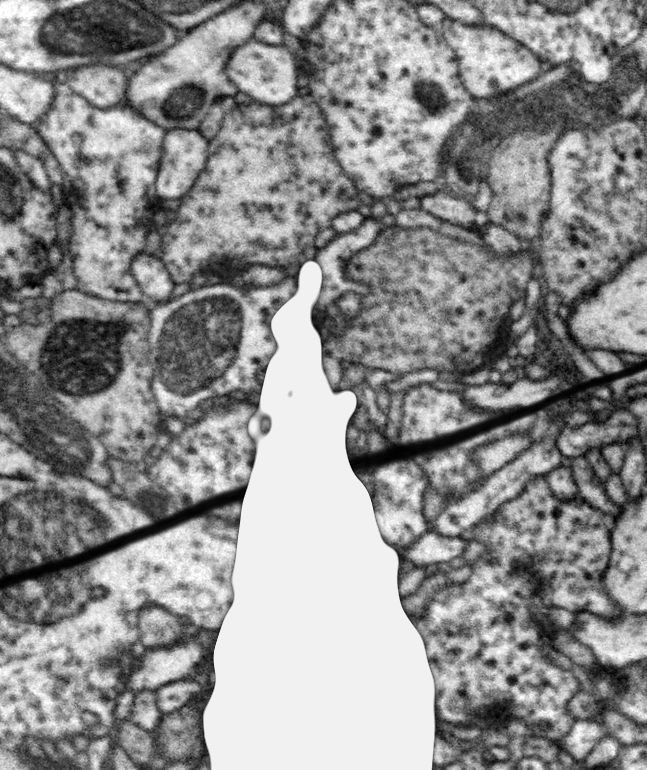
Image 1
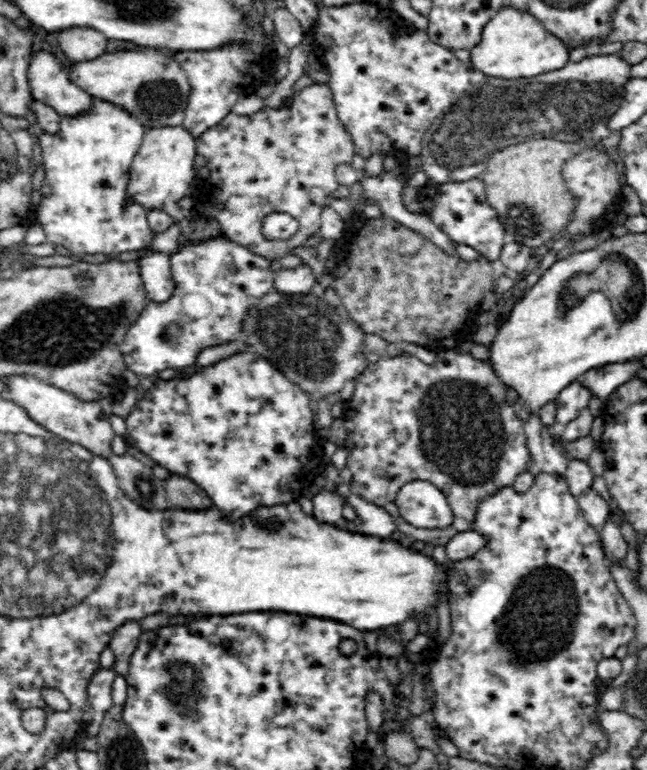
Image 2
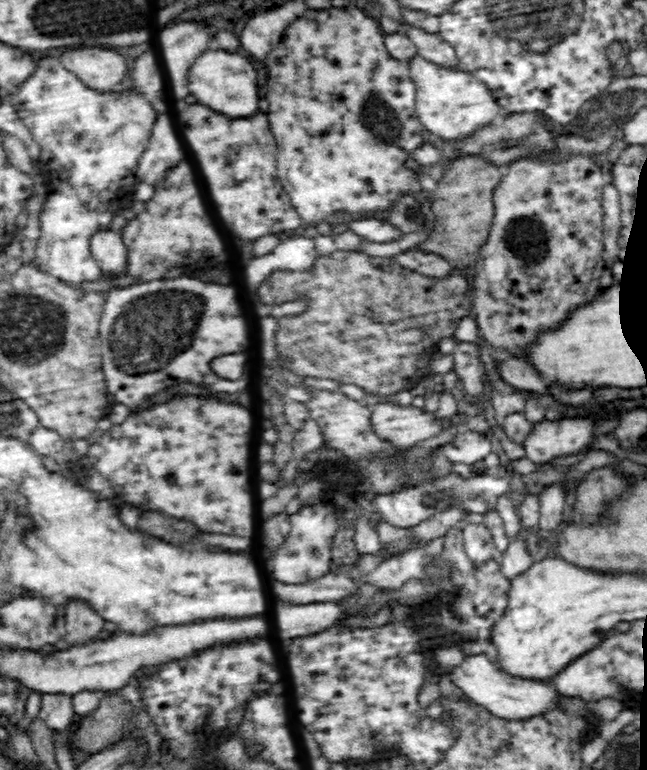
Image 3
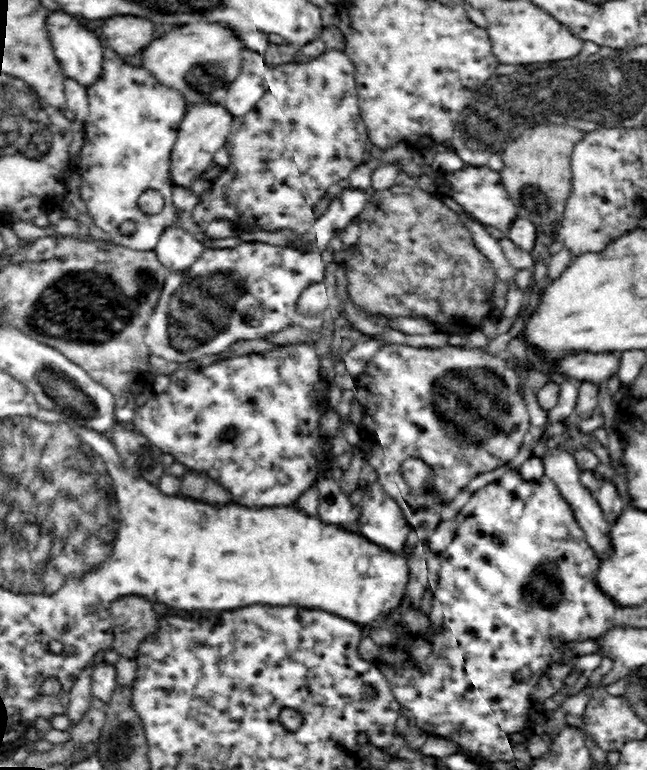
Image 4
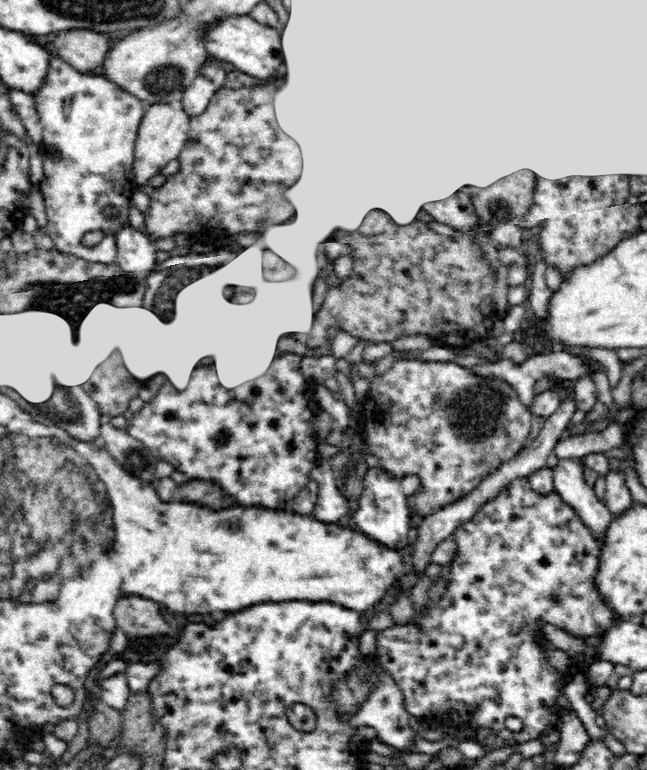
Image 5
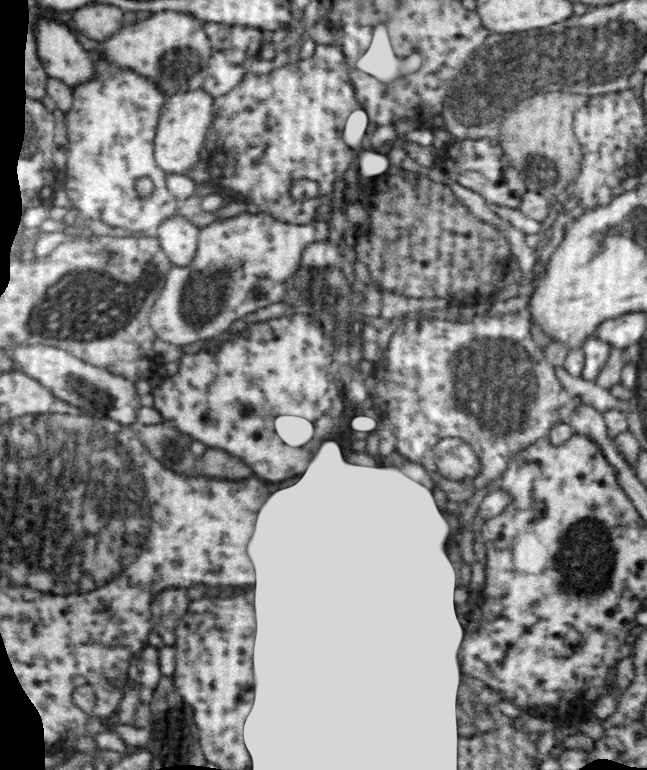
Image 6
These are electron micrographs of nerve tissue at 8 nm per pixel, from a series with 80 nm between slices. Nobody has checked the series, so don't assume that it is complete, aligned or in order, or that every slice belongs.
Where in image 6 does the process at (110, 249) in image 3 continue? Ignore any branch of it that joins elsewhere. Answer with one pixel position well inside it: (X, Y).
(179, 238)

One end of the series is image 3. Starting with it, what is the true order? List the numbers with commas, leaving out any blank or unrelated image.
3, 1, 5, 4, 6, 2

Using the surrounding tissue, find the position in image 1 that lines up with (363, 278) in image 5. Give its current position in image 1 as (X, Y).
(372, 307)

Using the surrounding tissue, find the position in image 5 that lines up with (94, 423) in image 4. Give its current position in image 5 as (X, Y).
(88, 434)

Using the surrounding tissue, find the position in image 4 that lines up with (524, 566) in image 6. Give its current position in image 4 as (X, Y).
(478, 596)

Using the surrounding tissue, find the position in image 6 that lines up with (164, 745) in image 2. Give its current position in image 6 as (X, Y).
(213, 717)

